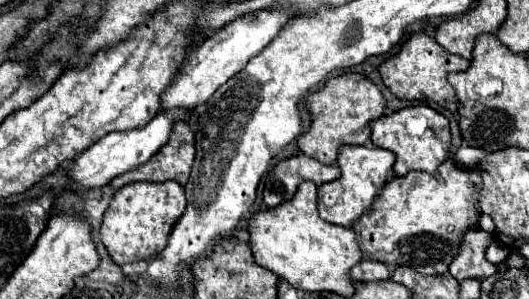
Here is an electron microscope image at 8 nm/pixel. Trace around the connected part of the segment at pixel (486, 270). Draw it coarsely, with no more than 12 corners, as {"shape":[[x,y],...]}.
{"shape":[[471,230],[461,242],[449,274],[465,278],[487,278],[495,264],[485,260],[491,234]]}

